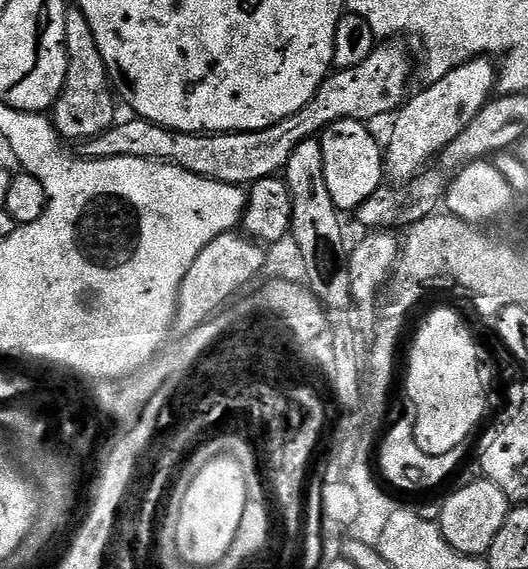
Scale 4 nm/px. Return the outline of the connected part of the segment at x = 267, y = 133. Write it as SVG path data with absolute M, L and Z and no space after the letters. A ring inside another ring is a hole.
M395 44L376 45L373 53L357 68L348 70L335 70L327 75L327 79L317 88L313 100L301 108L301 112L293 112L285 120L278 122L276 126L270 126L264 130L240 130L238 134L186 134L159 126L138 116L131 116L128 122L116 121L105 132L93 136L89 141L82 143L81 154L84 158L93 160L105 160L106 158L140 158L141 160L153 160L154 162L167 162L170 166L180 166L197 176L205 176L209 180L217 180L225 184L233 184L244 188L251 183L266 178L274 178L284 169L289 156L302 141L322 135L326 126L333 125L341 120L357 120L364 124L370 123L370 118L383 118L394 115L405 99L408 97L407 81L411 78L411 58L399 46Z

